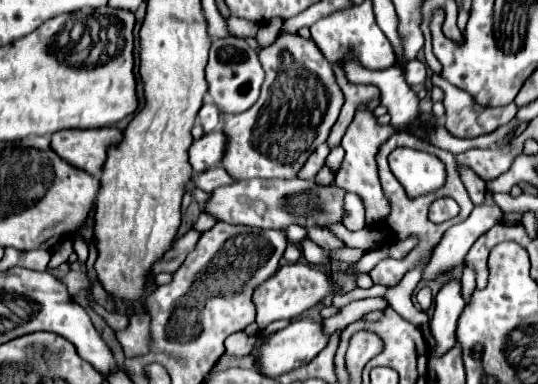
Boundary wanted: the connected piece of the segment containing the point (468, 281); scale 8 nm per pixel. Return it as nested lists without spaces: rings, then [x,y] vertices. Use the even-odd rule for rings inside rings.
[[[464,268],[464,274],[462,274],[462,290],[460,290],[460,294],[462,294],[462,298],[464,298],[464,302],[466,304],[470,304],[470,296],[472,296],[472,292],[474,292],[474,270],[470,270],[470,268]]]

